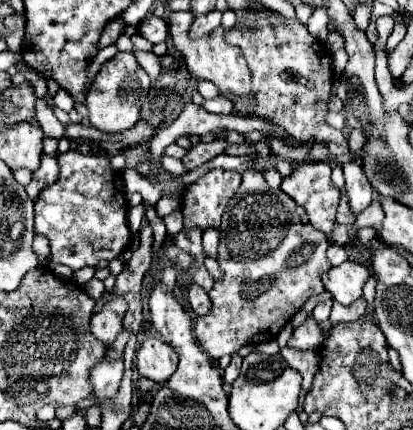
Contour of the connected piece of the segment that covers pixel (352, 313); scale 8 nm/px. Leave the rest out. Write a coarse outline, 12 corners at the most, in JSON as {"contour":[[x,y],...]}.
{"contour":[[364,298],[354,306],[334,302],[330,322],[354,322],[366,312]]}

